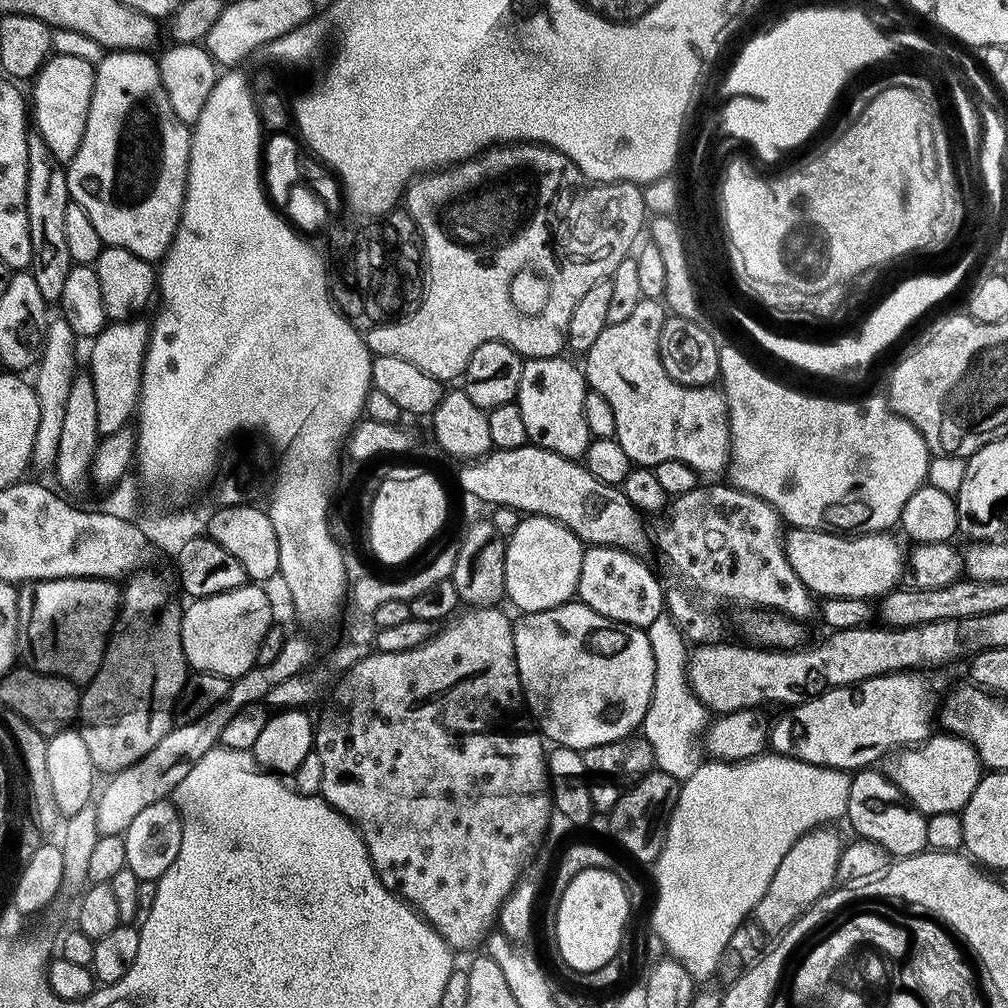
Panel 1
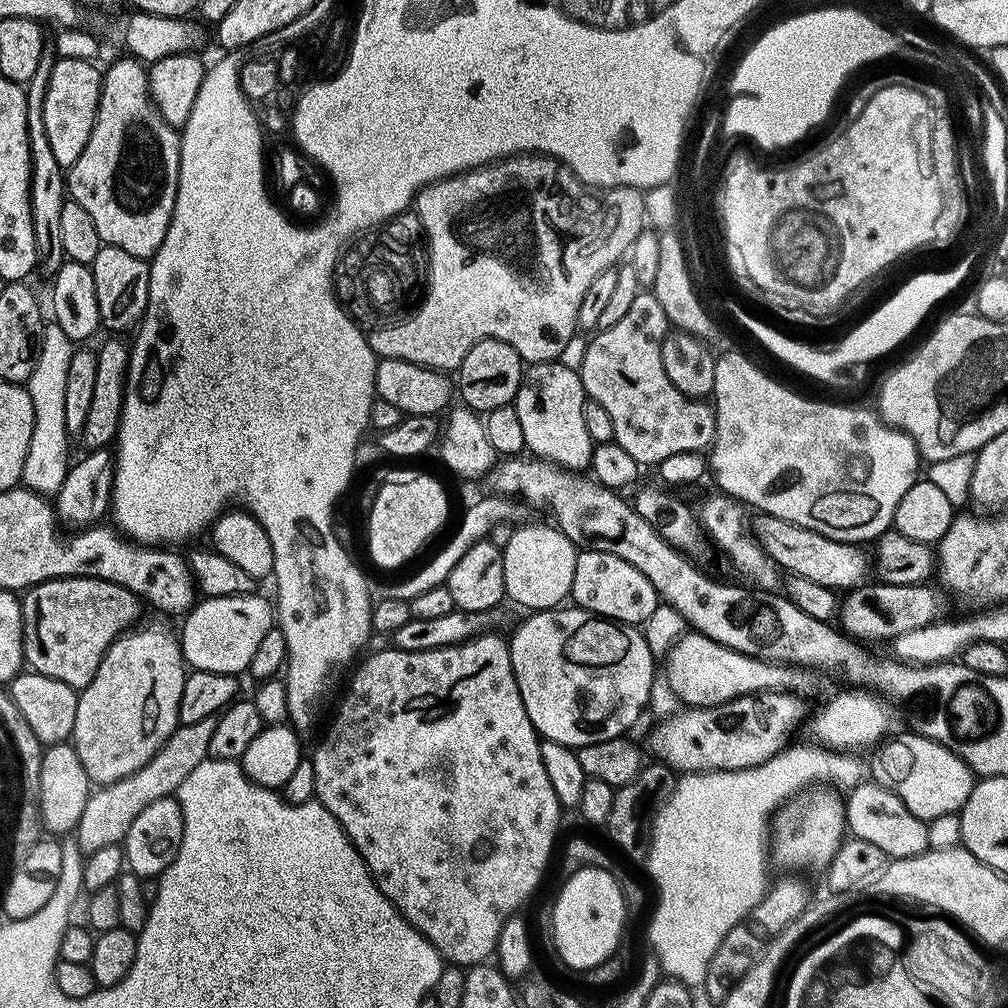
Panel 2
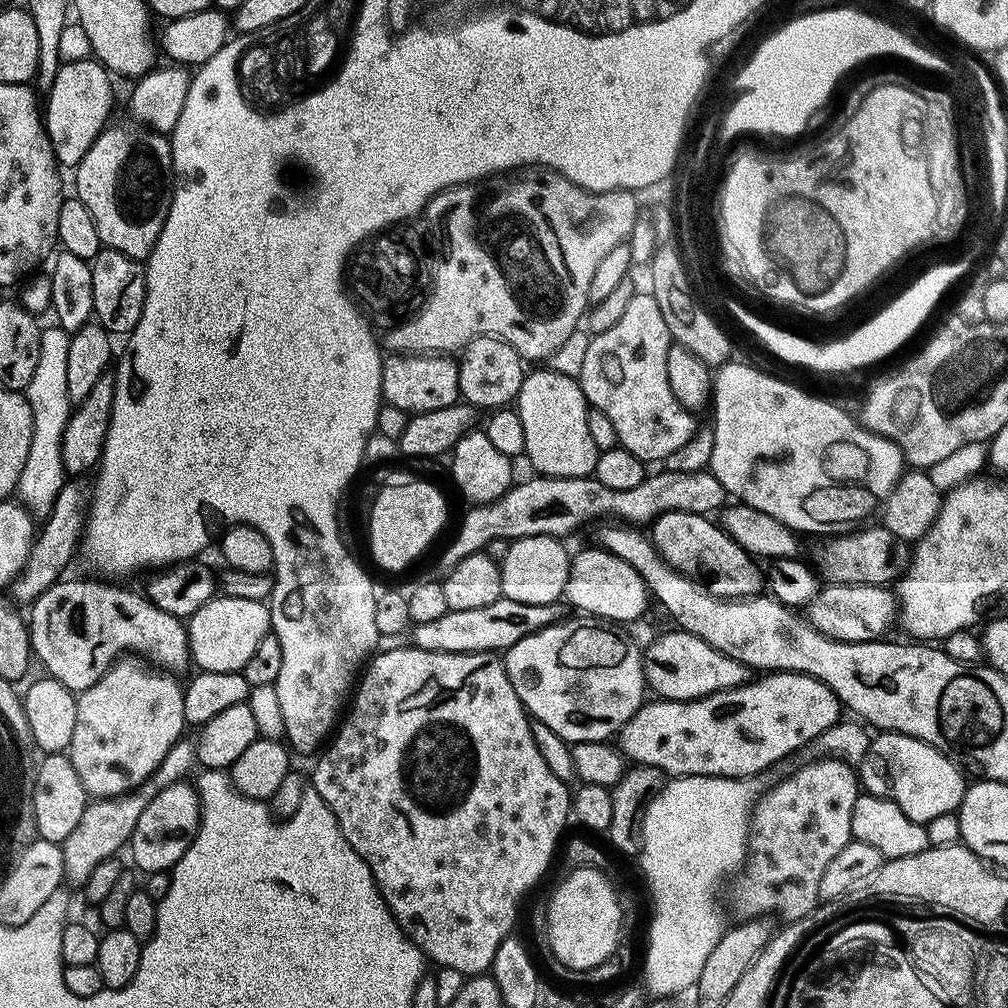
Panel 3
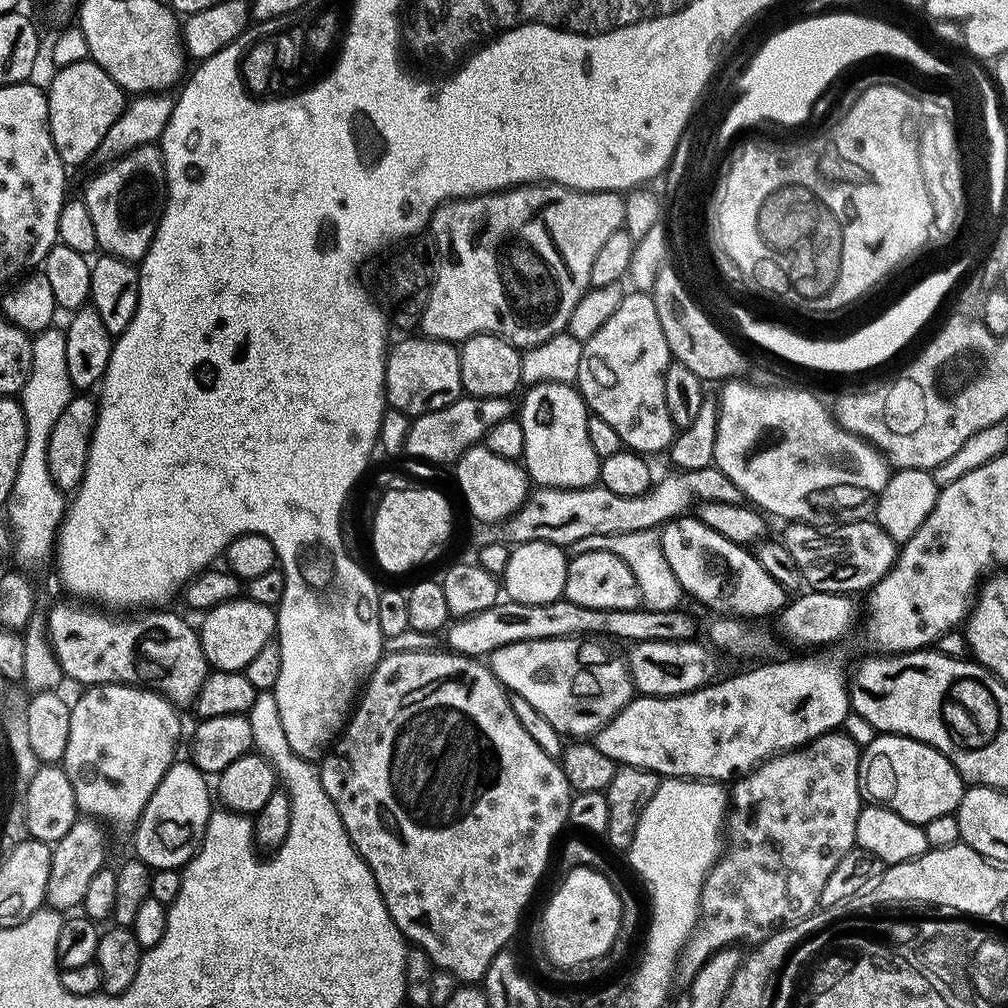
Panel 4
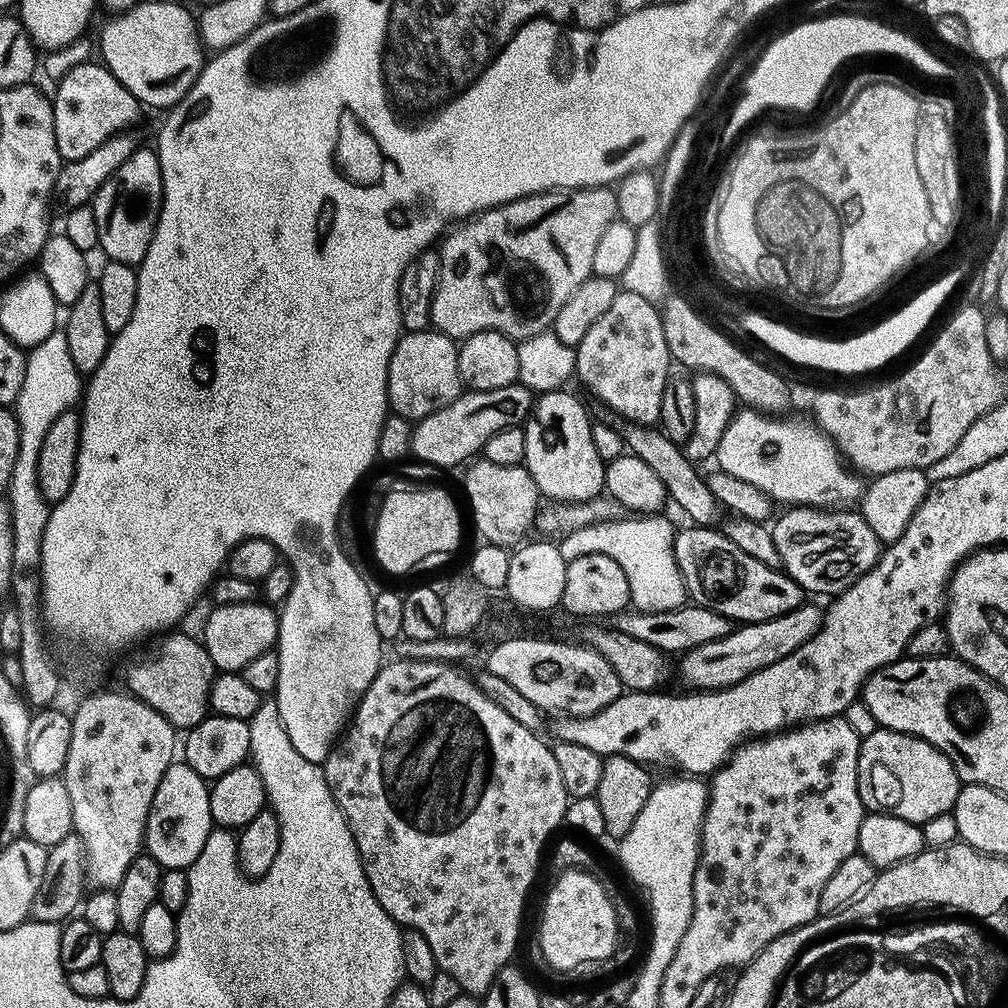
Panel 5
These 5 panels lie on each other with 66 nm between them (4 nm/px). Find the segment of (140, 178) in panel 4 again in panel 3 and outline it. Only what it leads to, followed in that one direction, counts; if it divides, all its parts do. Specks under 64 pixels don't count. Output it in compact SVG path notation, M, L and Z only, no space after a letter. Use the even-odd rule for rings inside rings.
M136 122L127 123L109 123L94 142L94 146L90 146L82 162L76 165L74 196L83 202L90 214L94 214L94 226L98 226L98 238L103 247L113 248L144 262L154 250L158 234L162 234L162 226L166 222L166 214L172 201L172 142L163 132L155 132L154 129Z

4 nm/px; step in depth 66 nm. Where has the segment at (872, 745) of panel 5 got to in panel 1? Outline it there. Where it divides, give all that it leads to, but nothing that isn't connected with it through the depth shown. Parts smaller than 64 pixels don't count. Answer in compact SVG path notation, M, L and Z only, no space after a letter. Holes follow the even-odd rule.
M932 734L915 746L897 748L882 760L884 777L894 782L906 799L927 817L963 810L982 775L980 756L972 744L967 744L961 736L939 735Z

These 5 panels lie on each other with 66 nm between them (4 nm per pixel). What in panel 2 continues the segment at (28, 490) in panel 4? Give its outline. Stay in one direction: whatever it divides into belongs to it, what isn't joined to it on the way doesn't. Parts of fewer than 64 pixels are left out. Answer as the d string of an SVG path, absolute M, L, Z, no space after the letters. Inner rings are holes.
M54 322L47 323L40 343L38 362L34 373L27 382L28 393L34 407L34 433L30 438L30 448L26 454L21 483L41 495L55 495L61 488L68 474L68 439L70 434L66 428L63 403L66 396L66 375L70 366L70 358L76 351L75 345L62 328Z

